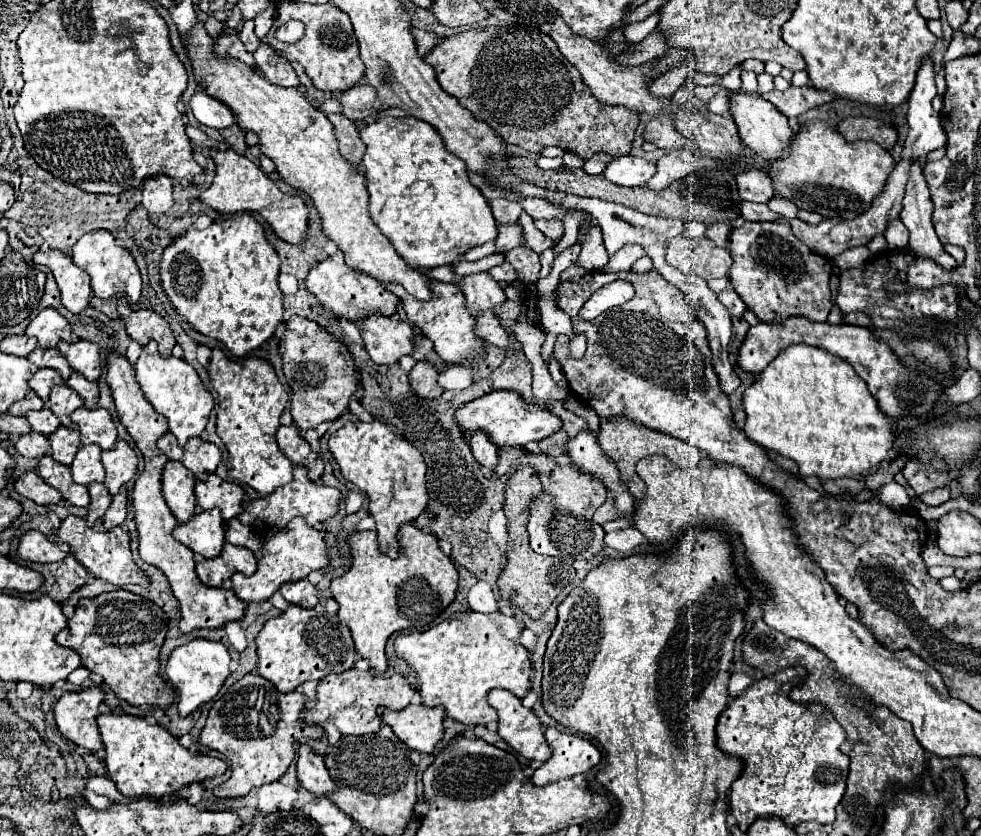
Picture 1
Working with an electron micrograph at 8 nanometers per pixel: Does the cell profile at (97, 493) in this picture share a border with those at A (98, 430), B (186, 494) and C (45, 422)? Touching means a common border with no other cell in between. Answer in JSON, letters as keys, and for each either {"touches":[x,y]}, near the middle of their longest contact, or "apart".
{"A":"apart","B":"apart","C":"apart"}

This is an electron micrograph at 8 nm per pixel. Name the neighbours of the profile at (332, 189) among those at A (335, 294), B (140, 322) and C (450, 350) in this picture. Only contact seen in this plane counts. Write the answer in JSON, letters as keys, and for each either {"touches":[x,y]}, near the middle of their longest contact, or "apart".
{"A":{"touches":[359,271]},"B":"apart","C":{"touches":[411,293]}}

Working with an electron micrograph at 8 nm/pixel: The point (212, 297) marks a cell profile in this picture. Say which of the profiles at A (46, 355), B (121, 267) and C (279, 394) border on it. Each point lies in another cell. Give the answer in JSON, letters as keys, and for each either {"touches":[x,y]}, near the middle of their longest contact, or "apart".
{"A":"apart","B":"apart","C":{"touches":[241,357]}}

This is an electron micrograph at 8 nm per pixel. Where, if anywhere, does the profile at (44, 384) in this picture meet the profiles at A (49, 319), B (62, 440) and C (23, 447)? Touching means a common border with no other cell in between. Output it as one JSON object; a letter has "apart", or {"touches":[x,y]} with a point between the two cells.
{"A":"apart","B":"apart","C":"apart"}

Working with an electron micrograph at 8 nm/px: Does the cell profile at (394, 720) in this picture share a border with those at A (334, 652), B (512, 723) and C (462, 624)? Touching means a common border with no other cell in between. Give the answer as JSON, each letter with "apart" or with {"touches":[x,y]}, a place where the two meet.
{"A":"apart","B":"apart","C":{"touches":[436,705]}}

